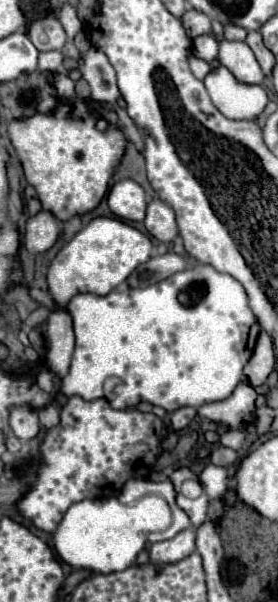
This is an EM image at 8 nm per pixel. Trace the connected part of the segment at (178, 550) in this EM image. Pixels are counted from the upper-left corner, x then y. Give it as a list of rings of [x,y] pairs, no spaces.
[[[188,527],[168,541],[150,545],[150,561],[158,567],[162,563],[176,563],[176,561],[188,557],[194,549],[196,549],[196,529]]]

